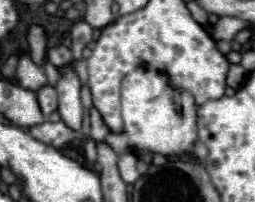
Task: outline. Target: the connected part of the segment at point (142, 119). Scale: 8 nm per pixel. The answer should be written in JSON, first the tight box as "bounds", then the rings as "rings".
{"bounds":[106,68,196,156],"rings":[[[138,68],[136,72],[128,74],[122,80],[122,118],[124,118],[124,132],[114,134],[110,132],[106,136],[106,144],[116,152],[134,152],[134,150],[150,150],[154,154],[162,156],[182,156],[186,154],[196,138],[196,104],[194,98],[188,92],[180,94],[182,114],[176,110],[174,92],[168,88],[166,82],[160,78],[148,78],[142,74],[144,70]]]}

